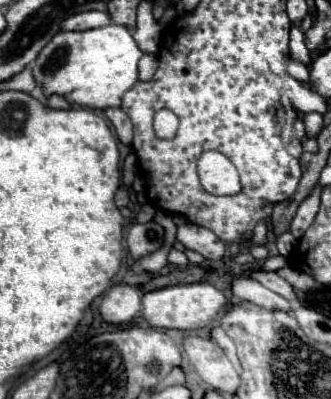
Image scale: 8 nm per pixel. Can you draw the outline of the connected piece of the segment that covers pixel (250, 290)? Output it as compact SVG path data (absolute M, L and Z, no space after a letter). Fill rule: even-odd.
M244 271L242 275L238 275L234 281L232 281L232 293L236 299L242 299L242 301L250 301L250 303L256 303L264 309L280 309L280 311L290 311L290 301L288 299L272 299L274 295L264 287L260 285L258 281L250 279L248 277L248 271Z

